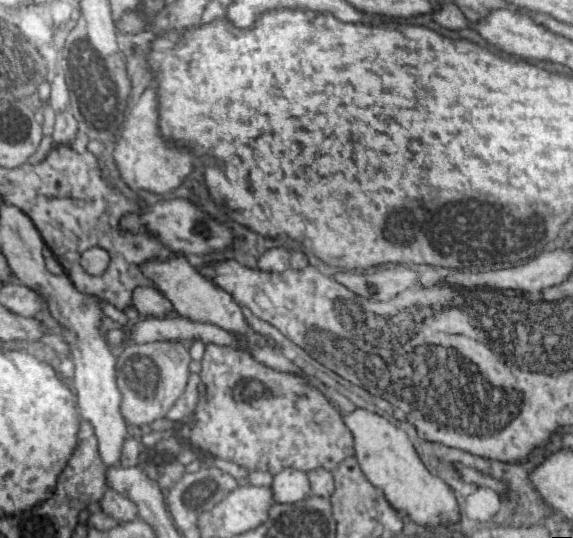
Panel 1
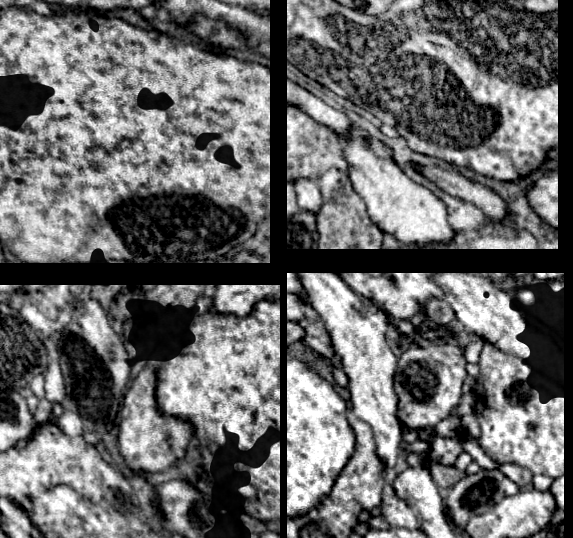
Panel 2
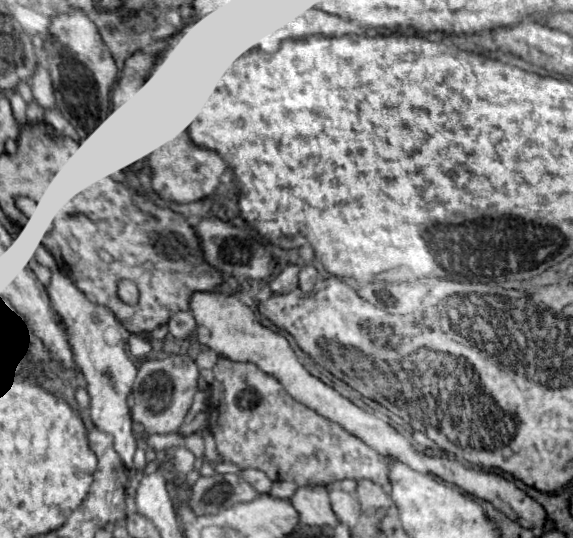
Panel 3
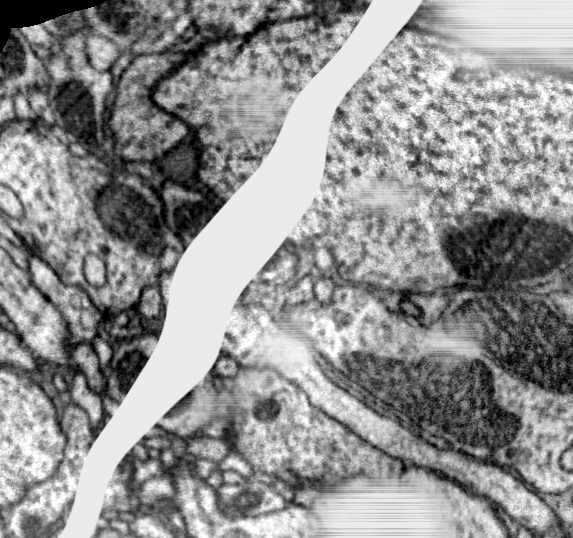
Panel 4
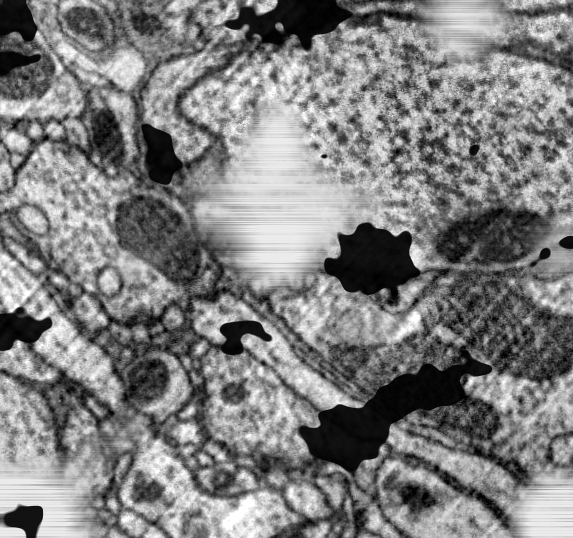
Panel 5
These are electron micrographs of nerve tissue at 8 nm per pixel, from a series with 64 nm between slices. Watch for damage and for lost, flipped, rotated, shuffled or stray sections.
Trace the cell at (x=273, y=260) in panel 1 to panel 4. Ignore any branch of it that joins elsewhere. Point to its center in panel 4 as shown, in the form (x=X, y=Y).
(x=302, y=292)

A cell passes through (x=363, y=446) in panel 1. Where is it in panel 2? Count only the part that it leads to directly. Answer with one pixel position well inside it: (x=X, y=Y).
(x=411, y=213)

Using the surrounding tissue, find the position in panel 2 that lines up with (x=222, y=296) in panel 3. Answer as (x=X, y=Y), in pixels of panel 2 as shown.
(x=483, y=285)

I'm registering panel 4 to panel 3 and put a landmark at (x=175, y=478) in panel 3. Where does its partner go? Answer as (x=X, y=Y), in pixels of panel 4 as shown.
(x=189, y=482)

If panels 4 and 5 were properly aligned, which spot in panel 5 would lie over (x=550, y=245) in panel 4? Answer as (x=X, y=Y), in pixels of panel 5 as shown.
(x=527, y=232)

